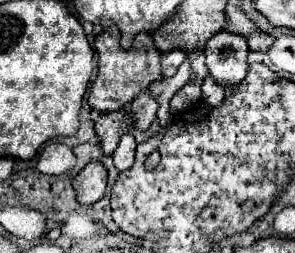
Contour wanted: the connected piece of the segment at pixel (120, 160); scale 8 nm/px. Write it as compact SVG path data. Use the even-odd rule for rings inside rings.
M127 132L125 136L121 136L115 152L113 152L113 162L117 166L117 170L127 170L129 166L133 166L135 160L135 138L131 132Z

